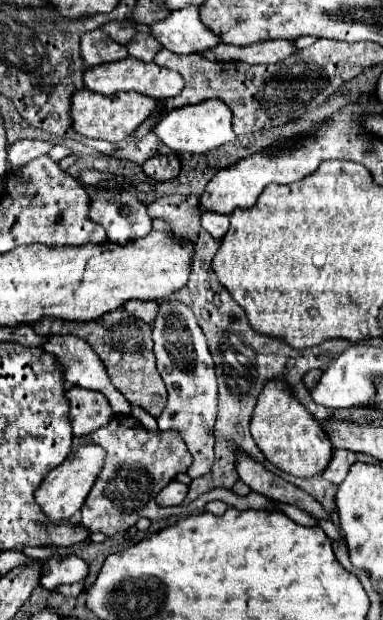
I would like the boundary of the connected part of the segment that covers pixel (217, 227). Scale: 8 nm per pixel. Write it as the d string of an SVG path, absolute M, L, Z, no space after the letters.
M203 213L201 215L201 225L205 227L205 231L211 237L223 239L223 235L227 233L227 227L229 227L229 217L227 215L217 215L217 213Z

